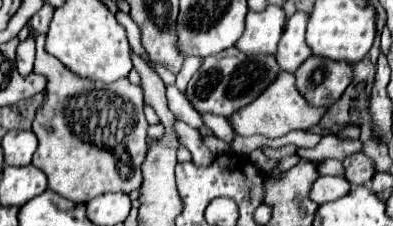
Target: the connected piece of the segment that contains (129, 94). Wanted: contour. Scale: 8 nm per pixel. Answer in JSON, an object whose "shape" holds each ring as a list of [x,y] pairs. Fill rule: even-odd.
{"shape":[[[45,34],[35,36],[35,46],[37,46],[35,72],[47,76],[47,96],[33,120],[33,132],[39,138],[39,148],[33,156],[33,164],[47,174],[49,188],[59,196],[77,204],[89,202],[91,198],[107,192],[129,194],[137,190],[143,182],[141,164],[147,156],[147,128],[149,128],[143,112],[143,90],[131,84],[127,78],[117,80],[113,84],[103,84],[75,76],[55,56],[49,56],[45,52]],[[111,146],[123,146],[123,168],[121,160],[115,156]]]}

